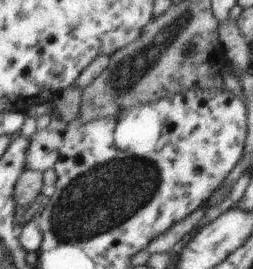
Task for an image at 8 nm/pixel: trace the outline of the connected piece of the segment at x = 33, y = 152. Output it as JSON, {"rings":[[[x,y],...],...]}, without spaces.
{"rings":[[[39,130],[29,140],[25,170],[45,172],[53,169],[59,160],[59,148],[63,145],[63,134],[55,130]]]}

